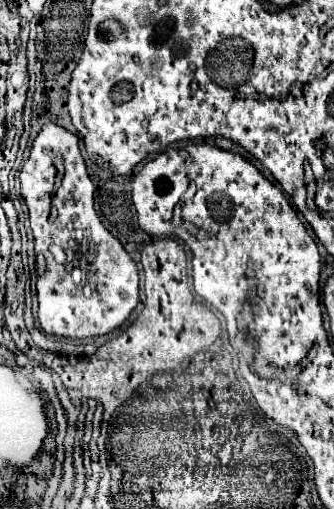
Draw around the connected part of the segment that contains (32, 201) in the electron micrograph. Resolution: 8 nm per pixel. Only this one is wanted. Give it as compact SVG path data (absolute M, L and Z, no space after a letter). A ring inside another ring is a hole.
M45 123L33 141L19 181L35 237L41 329L71 339L97 337L117 329L139 303L139 271L93 209L95 187L87 175L77 135L57 123ZM51 243L65 251L67 259L63 265L49 251Z

